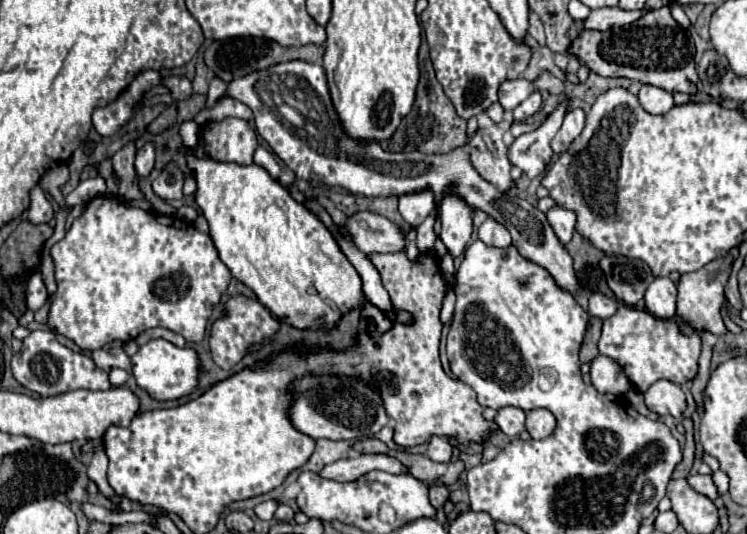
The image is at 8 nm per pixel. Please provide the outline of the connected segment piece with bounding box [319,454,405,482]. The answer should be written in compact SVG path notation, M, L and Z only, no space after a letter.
M361 454L357 458L345 458L345 460L337 460L329 466L325 466L319 474L323 478L331 478L331 480L339 480L339 482L349 482L359 478L365 472L371 470L385 470L391 474L401 474L405 472L405 468L401 466L399 460L389 458L385 454Z

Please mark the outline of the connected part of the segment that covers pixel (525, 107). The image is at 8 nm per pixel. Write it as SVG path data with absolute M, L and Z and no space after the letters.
M535 90L525 102L521 102L521 104L513 110L513 118L515 118L515 122L521 122L521 120L533 116L539 108L541 108L541 92Z

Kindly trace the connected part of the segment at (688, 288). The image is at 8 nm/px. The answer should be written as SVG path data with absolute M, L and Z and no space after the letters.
M713 260L709 262L707 266L703 266L701 270L695 270L695 272L689 272L689 274L683 274L681 280L679 280L679 298L677 298L677 314L685 320L689 320L697 330L705 328L717 336L723 336L727 334L729 330L725 328L723 324L723 318L721 318L721 306L725 302L725 296L723 296L723 288L729 280L729 274L731 274L731 268L727 268L725 264L721 264L721 260Z

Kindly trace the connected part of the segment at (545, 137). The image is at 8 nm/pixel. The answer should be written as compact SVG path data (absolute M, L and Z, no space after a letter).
M569 98L561 100L555 106L555 110L543 120L543 124L535 130L537 132L537 140L535 142L513 142L509 146L511 164L521 168L525 176L537 178L539 174L545 172L547 164L553 158L551 140L553 140L555 132L559 130L559 126L563 124L563 118L565 118L567 110L569 110Z

